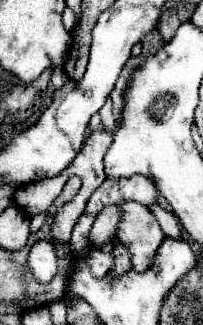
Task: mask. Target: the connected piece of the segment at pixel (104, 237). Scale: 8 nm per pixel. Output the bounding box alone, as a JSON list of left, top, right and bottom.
[87,205,119,249]

